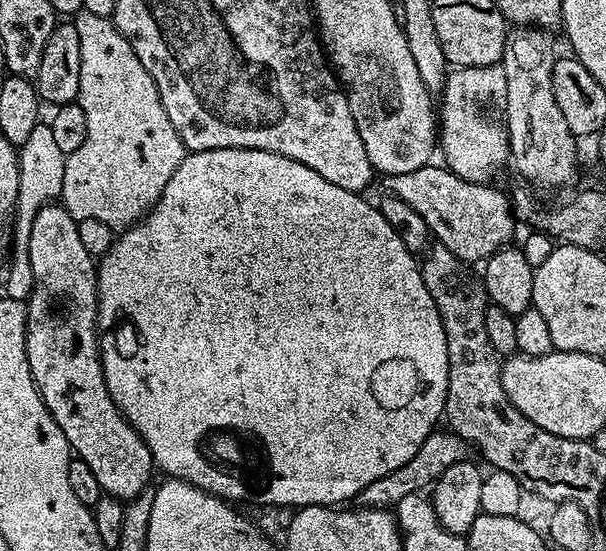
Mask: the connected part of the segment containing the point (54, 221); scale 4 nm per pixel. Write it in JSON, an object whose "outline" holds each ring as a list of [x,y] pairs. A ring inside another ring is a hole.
{"outline":[[[60,204],[44,206],[38,212],[37,219],[34,220],[34,228],[31,229],[29,246],[31,271],[33,273],[33,290],[26,301],[28,308],[28,319],[26,320],[26,360],[30,364],[30,372],[34,376],[34,384],[40,388],[40,395],[50,412],[50,416],[54,416],[54,420],[58,420],[58,428],[62,428],[62,436],[66,436],[73,455],[86,460],[86,464],[90,464],[94,477],[98,480],[98,484],[102,489],[104,489],[107,497],[131,500],[136,498],[138,492],[142,492],[149,485],[148,477],[151,476],[152,470],[154,471],[154,463],[150,448],[146,448],[142,436],[138,436],[136,429],[128,423],[128,419],[125,418],[124,413],[114,404],[114,400],[106,388],[106,376],[100,363],[100,336],[96,324],[96,317],[98,316],[98,292],[96,291],[97,263],[94,261],[94,258],[92,262],[92,254],[88,251],[88,246],[84,243],[84,238],[80,235],[79,229],[81,230],[81,227],[76,219],[72,218],[70,212],[66,212],[63,205]]]}

